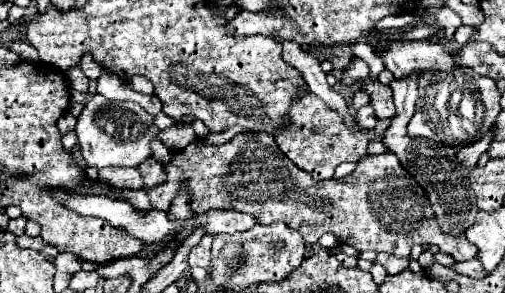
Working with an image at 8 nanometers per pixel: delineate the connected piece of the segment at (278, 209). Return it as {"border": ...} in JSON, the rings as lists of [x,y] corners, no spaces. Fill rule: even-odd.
{"border":[[[242,132],[220,146],[194,140],[182,152],[172,154],[172,160],[164,164],[164,172],[166,184],[146,188],[150,204],[156,210],[170,210],[172,200],[186,188],[190,192],[188,204],[194,214],[210,208],[226,208],[250,212],[260,218],[262,224],[286,222],[302,234],[308,246],[316,244],[322,234],[332,232],[342,244],[350,244],[358,252],[374,250],[408,258],[414,244],[436,244],[440,252],[450,254],[456,262],[476,256],[476,248],[464,234],[456,238],[440,230],[434,212],[430,212],[426,192],[422,192],[422,186],[416,184],[392,152],[376,156],[366,154],[356,162],[356,170],[350,176],[318,182],[296,164],[290,164],[274,138],[266,132]]]}

